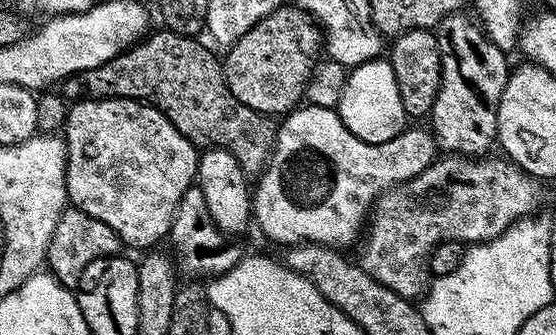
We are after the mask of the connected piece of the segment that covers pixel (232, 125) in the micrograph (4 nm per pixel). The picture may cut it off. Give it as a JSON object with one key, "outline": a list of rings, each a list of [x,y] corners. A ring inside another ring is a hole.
{"outline":[[[158,30],[158,40],[153,40],[151,35],[146,39],[146,56],[142,56],[142,47],[139,43],[135,44],[130,51],[130,60],[122,60],[119,56],[114,60],[104,62],[105,68],[162,68],[162,107],[159,108],[168,119],[172,126],[188,138],[194,147],[199,150],[208,148],[223,148],[228,150],[240,162],[240,170],[248,178],[261,176],[266,168],[266,163],[270,161],[270,156],[274,152],[274,143],[278,140],[278,124],[273,115],[258,113],[251,106],[246,106],[232,94],[228,82],[225,80],[223,72],[223,61],[214,57],[213,47],[205,48],[201,44],[201,39],[193,36],[181,36],[179,32],[169,30]]]}

